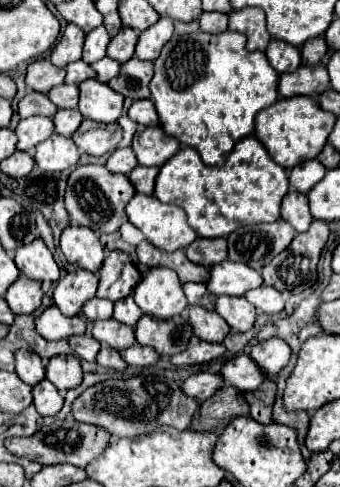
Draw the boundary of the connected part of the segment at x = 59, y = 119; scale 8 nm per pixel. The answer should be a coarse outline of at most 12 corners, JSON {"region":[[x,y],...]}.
{"region":[[58,110],[54,114],[56,132],[72,136],[82,122],[82,114]]}

